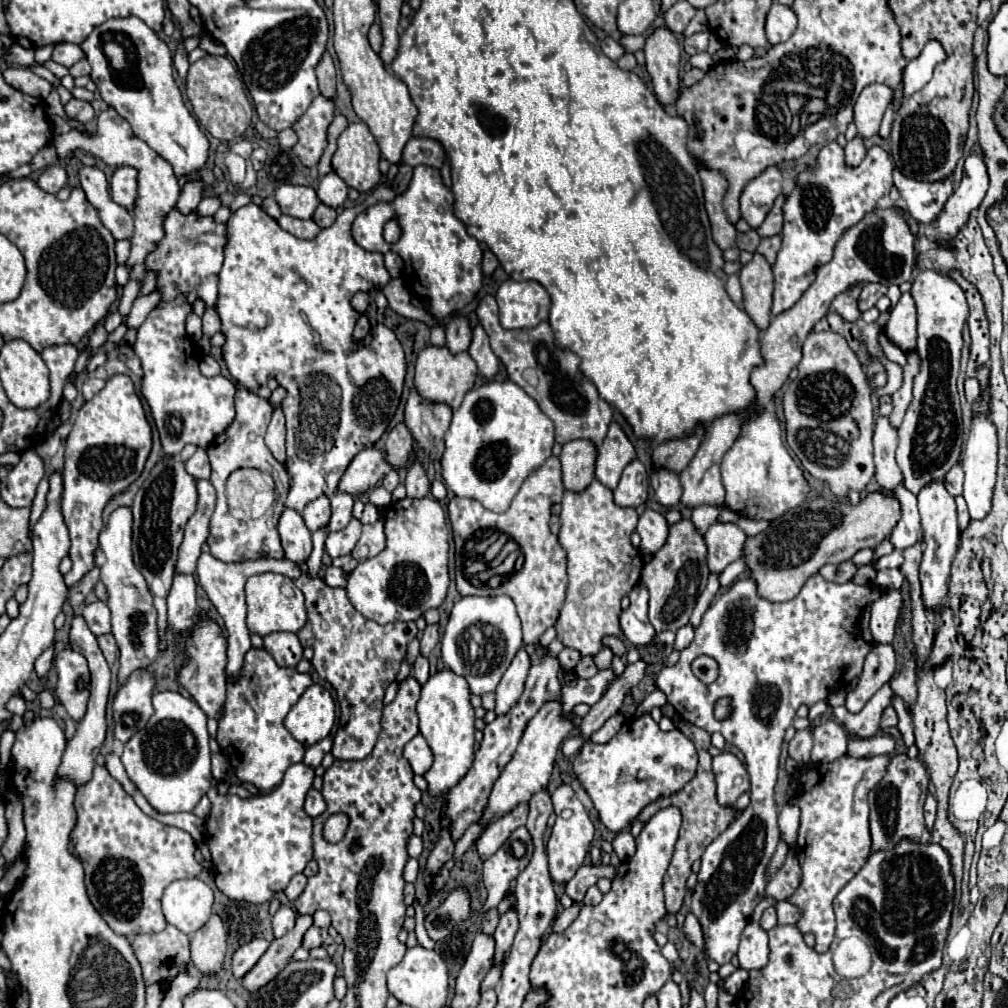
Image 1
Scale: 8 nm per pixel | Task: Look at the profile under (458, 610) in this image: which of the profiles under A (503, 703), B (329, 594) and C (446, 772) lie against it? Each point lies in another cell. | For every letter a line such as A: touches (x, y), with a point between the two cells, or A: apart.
A: touches (507, 667)
B: apart
C: touches (462, 677)

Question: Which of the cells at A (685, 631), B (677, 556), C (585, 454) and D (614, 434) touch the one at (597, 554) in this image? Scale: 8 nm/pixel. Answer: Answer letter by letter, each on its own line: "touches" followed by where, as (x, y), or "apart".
A: apart
B: touches (642, 570)
C: touches (581, 489)
D: touches (604, 484)

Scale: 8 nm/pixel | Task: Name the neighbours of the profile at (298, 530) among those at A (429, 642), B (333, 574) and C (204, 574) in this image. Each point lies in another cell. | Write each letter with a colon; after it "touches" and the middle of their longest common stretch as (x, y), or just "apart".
A: apart
B: apart
C: touches (292, 561)

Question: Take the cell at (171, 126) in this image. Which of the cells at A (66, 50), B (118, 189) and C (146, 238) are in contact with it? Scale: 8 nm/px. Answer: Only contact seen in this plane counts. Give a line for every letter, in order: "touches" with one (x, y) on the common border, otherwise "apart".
A: touches (82, 50)
B: apart
C: touches (144, 141)

